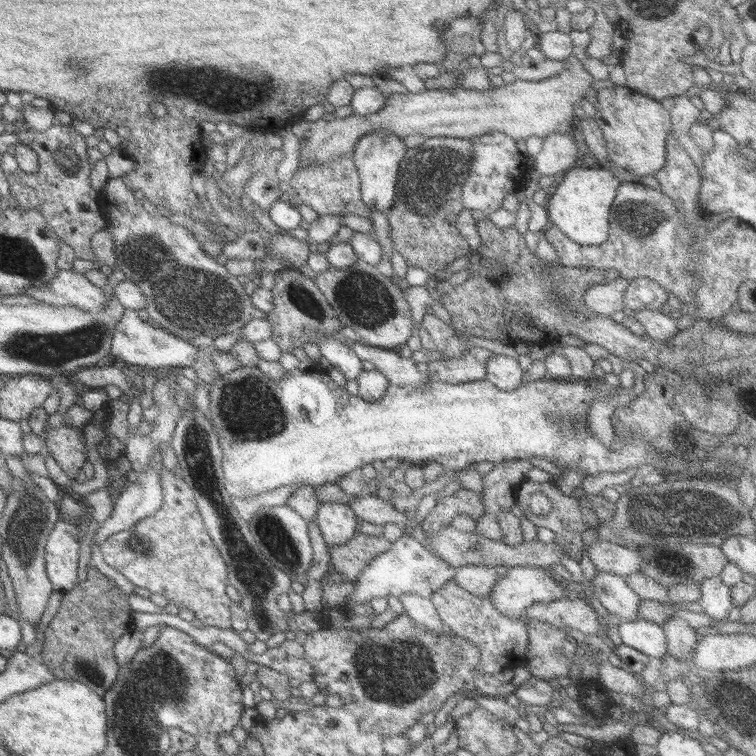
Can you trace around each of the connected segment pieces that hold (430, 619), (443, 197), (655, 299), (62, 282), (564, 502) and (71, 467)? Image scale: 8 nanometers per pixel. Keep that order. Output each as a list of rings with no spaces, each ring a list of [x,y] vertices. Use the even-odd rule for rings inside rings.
[[[406,594],[400,597],[404,614],[410,617],[416,625],[420,625],[424,631],[434,633],[438,637],[448,637],[452,634],[448,627],[442,624],[442,620],[438,618],[436,610],[430,599],[424,599],[416,594]]]
[[[439,137],[425,139],[420,146],[406,150],[404,159],[398,169],[397,201],[390,211],[386,211],[390,229],[390,239],[394,241],[394,252],[399,252],[408,266],[417,266],[428,272],[438,274],[451,262],[468,255],[471,250],[468,243],[458,233],[457,217],[464,210],[462,204],[462,187],[468,178],[472,156],[470,156],[472,144],[468,140]]]
[[[636,278],[629,281],[624,293],[624,304],[628,310],[635,307],[643,308],[658,306],[660,302],[666,302],[666,291],[653,280],[647,278]]]
[[[59,270],[56,278],[44,288],[27,288],[24,295],[54,306],[73,306],[96,314],[107,306],[108,298],[99,286],[93,285],[84,273]]]
[[[526,479],[516,491],[515,500],[520,506],[520,509],[524,511],[528,520],[531,520],[538,528],[552,531],[555,534],[555,543],[557,545],[562,545],[564,550],[568,550],[568,554],[573,560],[579,560],[579,549],[581,546],[580,535],[589,528],[595,528],[600,524],[597,514],[592,509],[582,507],[576,497],[570,497],[562,493],[552,482],[538,483]],[[533,492],[542,492],[544,496],[548,496],[551,506],[548,514],[544,514],[544,516],[530,514],[530,510],[528,510],[528,498],[530,498],[530,494]]]
[[[65,422],[60,427],[45,429],[47,431],[42,436],[44,452],[56,460],[68,477],[76,477],[83,462],[88,461],[83,434]]]

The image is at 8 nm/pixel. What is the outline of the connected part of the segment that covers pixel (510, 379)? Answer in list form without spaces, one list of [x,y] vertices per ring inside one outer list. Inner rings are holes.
[[[493,354],[486,366],[485,380],[496,388],[510,392],[522,383],[522,374],[519,362],[506,355]]]

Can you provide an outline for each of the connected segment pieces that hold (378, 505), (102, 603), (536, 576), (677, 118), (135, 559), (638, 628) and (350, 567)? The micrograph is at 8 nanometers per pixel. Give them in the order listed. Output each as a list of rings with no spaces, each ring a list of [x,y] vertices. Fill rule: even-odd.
[[[366,494],[363,497],[353,498],[348,504],[360,522],[364,520],[384,527],[386,524],[398,524],[402,522],[400,518],[404,518],[391,502],[374,495]]]
[[[89,564],[86,580],[62,593],[62,605],[52,622],[48,622],[40,659],[56,679],[77,680],[102,697],[112,688],[118,676],[119,664],[113,647],[124,633],[133,628],[134,615],[128,605],[128,596]]]
[[[510,567],[504,577],[500,577],[496,586],[492,588],[489,596],[492,599],[494,609],[508,619],[520,619],[524,611],[536,603],[548,603],[562,598],[571,598],[574,592],[564,588],[562,580],[560,583],[554,580],[554,576],[548,570],[537,567]]]
[[[685,93],[680,96],[672,96],[671,98],[674,99],[674,106],[669,110],[670,122],[672,124],[670,133],[678,140],[678,144],[686,150],[690,160],[700,170],[706,152],[703,152],[695,144],[688,131],[694,122],[701,120],[701,111],[692,104],[690,96],[686,96]]]
[[[165,468],[161,480],[164,482],[164,499],[159,510],[140,520],[132,528],[109,536],[100,546],[102,558],[107,566],[124,576],[134,587],[144,588],[152,594],[160,594],[180,609],[192,610],[196,619],[206,626],[231,629],[231,600],[226,595],[227,565],[209,537],[193,492],[180,474],[173,480],[171,473]]]
[[[646,620],[620,623],[618,632],[622,645],[635,649],[650,659],[666,656],[666,638],[662,625]]]
[[[357,533],[346,543],[330,547],[331,572],[338,572],[348,586],[356,581],[362,570],[380,554],[390,549],[391,542],[384,537]]]

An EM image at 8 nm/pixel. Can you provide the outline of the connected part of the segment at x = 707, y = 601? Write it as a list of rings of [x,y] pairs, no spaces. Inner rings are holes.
[[[720,576],[704,579],[699,587],[701,596],[698,602],[702,606],[702,612],[712,618],[711,625],[716,621],[727,622],[728,614],[733,608],[730,588],[722,582]]]

